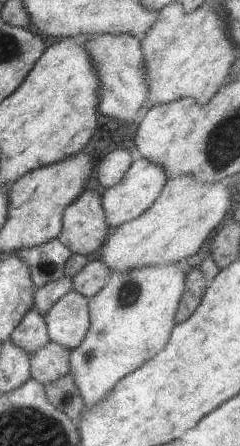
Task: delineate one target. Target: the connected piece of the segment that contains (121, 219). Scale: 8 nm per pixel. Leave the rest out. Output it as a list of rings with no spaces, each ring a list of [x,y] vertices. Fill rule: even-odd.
[[[129,150],[132,156],[132,163],[129,167],[129,170],[125,173],[125,176],[112,187],[106,188],[105,192],[100,195],[100,205],[102,206],[104,212],[104,219],[106,220],[106,225],[108,228],[117,228],[134,218],[137,218],[139,215],[142,215],[156,200],[165,184],[166,172],[154,162],[147,160],[143,155],[140,154],[138,150]]]

